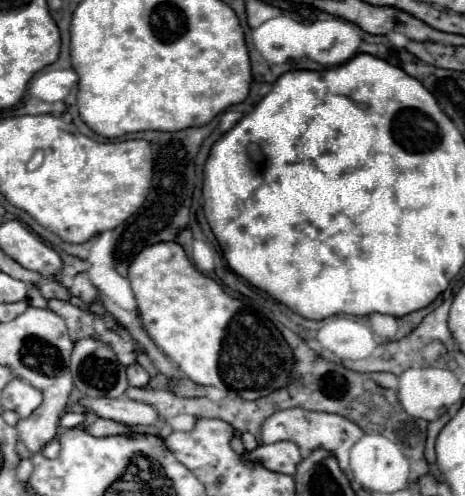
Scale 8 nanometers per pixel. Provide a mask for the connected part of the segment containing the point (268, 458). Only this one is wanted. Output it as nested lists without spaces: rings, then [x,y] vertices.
[[[280,441],[280,443],[256,447],[254,451],[248,453],[246,459],[262,463],[264,467],[268,467],[272,471],[294,475],[296,473],[296,463],[300,463],[302,453],[300,453],[298,445],[294,445],[290,441]]]

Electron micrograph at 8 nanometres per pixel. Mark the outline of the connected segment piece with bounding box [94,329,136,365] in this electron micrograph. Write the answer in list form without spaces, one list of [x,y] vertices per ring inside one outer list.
[[[104,329],[102,333],[96,333],[94,339],[106,343],[106,345],[116,353],[116,357],[118,357],[118,361],[120,361],[122,365],[130,365],[130,363],[136,361],[136,347],[134,347],[132,343],[124,341],[116,331]]]

